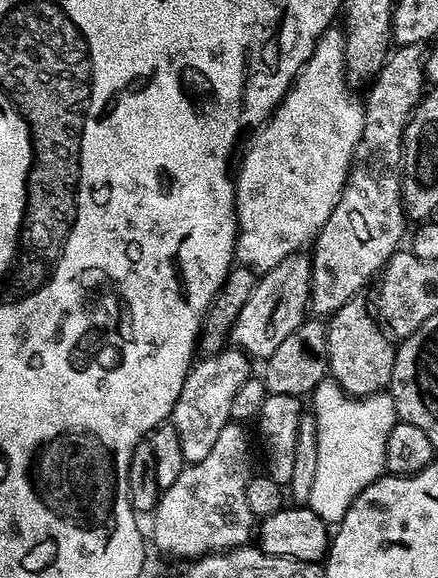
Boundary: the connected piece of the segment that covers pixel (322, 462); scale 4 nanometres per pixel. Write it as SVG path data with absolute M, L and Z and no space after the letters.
M333 380L321 381L314 388L312 394L314 408L312 414L316 423L316 450L319 452L319 459L316 464L316 477L313 480L311 497L308 507L320 515L327 523L337 523L344 519L348 507L368 487L379 477L383 476L386 468L384 451L388 443L388 435L396 423L394 412L394 401L390 398L389 392L374 393L370 397L350 397Z

